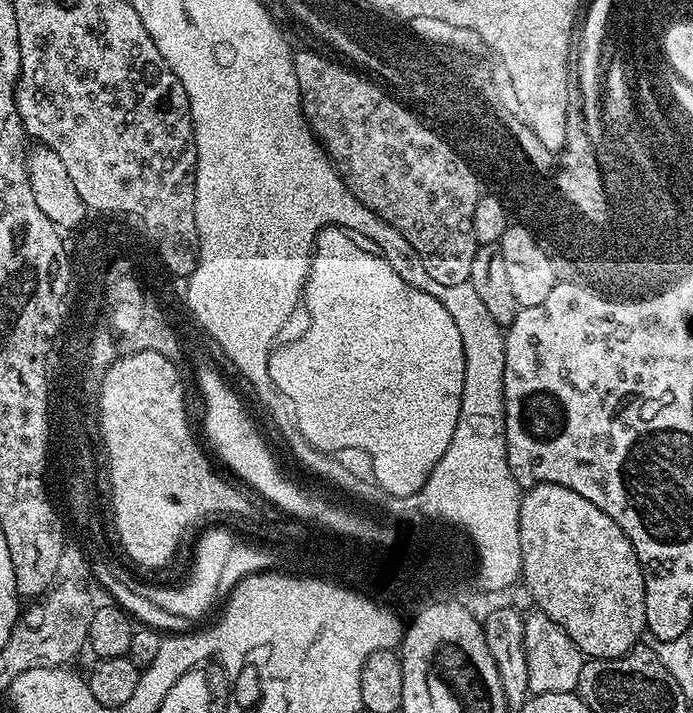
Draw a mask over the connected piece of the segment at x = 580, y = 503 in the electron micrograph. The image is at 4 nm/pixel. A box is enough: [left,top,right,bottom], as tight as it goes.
[518,484,646,658]

